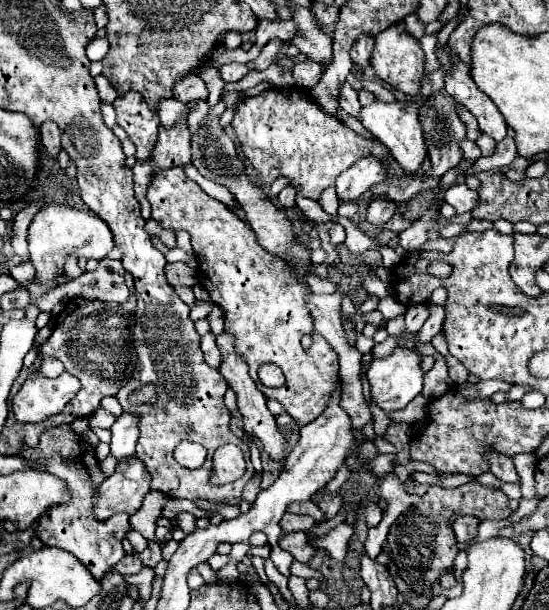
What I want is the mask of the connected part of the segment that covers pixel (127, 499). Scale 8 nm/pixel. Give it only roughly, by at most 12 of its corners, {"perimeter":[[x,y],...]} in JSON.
{"perimeter":[[123,459],[95,493],[95,519],[133,515],[151,475]]}

